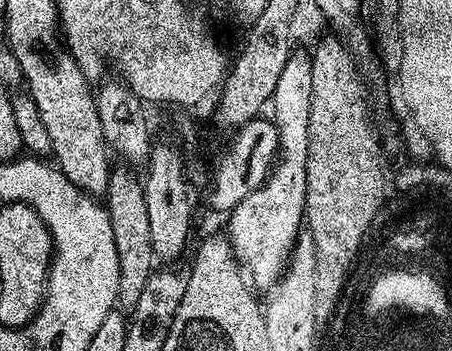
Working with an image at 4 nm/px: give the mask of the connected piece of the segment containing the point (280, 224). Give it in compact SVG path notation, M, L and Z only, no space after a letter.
M292 49L287 57L284 71L277 79L277 86L269 101L269 114L279 133L279 153L277 161L267 175L266 182L258 186L245 200L241 200L229 211L225 237L231 243L235 261L247 262L250 277L255 277L254 285L264 292L270 291L282 277L284 269L295 249L296 238L300 234L305 219L306 160L310 118L310 92L312 91L312 62L305 49Z

